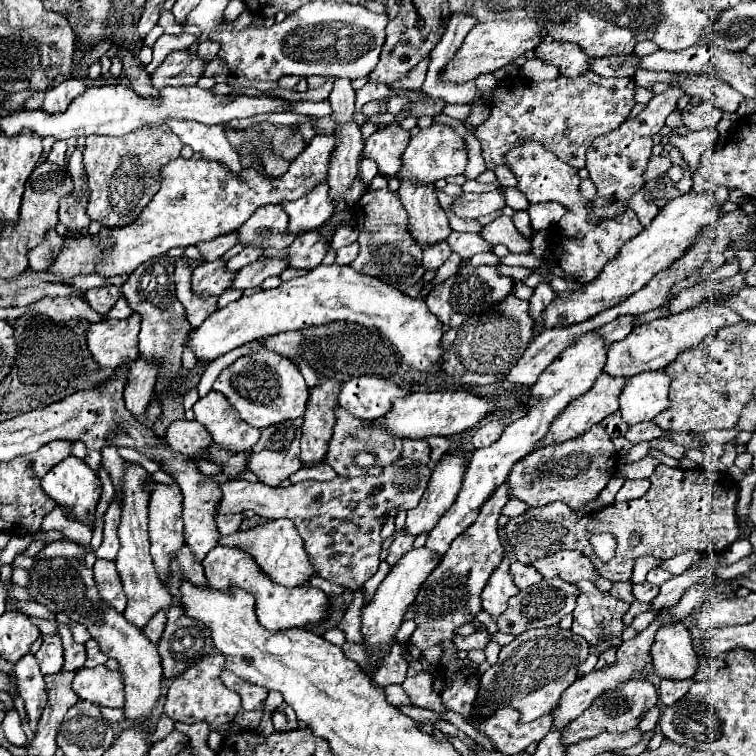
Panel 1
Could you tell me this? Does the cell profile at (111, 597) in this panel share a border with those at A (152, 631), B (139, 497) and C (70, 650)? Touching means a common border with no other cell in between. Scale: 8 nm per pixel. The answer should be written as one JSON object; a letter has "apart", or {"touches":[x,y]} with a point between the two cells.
{"A":"apart","B":{"touches":[122,586]},"C":"apart"}

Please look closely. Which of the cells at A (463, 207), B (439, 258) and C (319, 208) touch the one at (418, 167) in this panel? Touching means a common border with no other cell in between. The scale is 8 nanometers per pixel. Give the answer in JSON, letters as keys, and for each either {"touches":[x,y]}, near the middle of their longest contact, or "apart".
{"A":"apart","B":"apart","C":"apart"}

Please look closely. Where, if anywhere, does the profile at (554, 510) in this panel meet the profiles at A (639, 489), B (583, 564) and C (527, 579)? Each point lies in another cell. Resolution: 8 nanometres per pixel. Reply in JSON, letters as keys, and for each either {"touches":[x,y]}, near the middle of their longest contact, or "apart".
{"A":{"touches":[636,497]},"B":{"touches":[570,549]},"C":{"touches":[521,562]}}

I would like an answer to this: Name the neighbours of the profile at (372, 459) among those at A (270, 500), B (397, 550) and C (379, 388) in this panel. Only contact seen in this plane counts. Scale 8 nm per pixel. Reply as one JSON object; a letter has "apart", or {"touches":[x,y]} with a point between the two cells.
{"A":{"touches":[368,473]},"B":"apart","C":{"touches":[355,415]}}

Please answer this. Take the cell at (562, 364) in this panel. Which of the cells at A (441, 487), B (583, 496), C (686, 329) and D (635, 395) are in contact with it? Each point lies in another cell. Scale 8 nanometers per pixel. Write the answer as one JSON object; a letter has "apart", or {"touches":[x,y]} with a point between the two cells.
{"A":{"touches":[455,498]},"B":{"touches":[517,462]},"C":{"touches":[606,358]},"D":"apart"}

